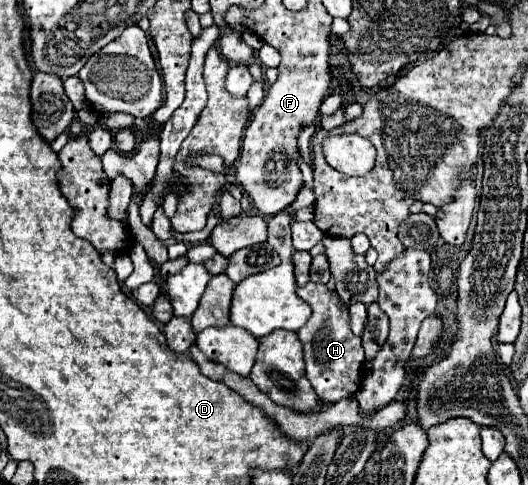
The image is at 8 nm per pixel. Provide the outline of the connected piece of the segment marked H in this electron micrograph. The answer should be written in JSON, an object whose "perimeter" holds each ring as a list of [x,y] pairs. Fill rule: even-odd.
{"perimeter":[[[308,282],[306,286],[296,288],[296,294],[312,308],[310,320],[298,330],[298,338],[304,346],[306,378],[310,380],[314,392],[324,404],[334,404],[342,398],[352,398],[362,382],[364,350],[360,338],[354,336],[348,326],[348,310],[342,308],[336,292],[330,292],[324,284]]]}

